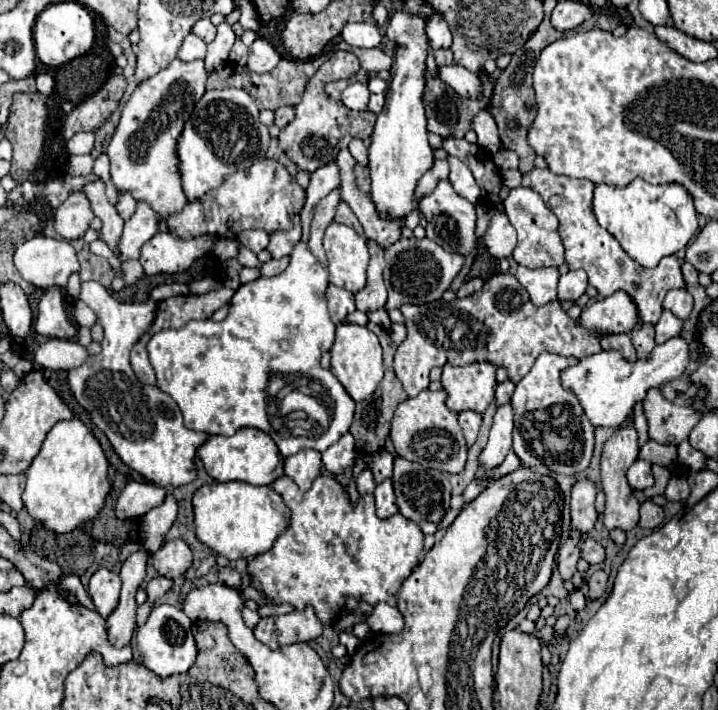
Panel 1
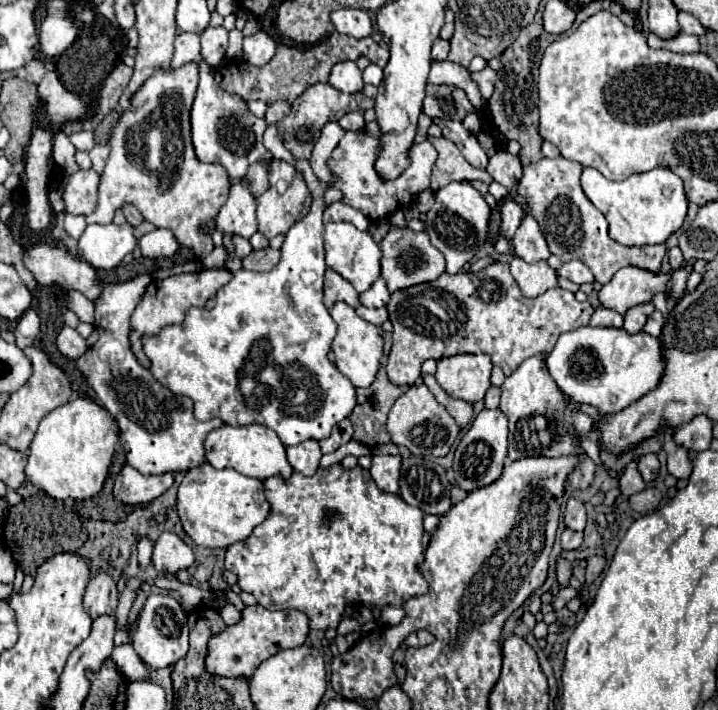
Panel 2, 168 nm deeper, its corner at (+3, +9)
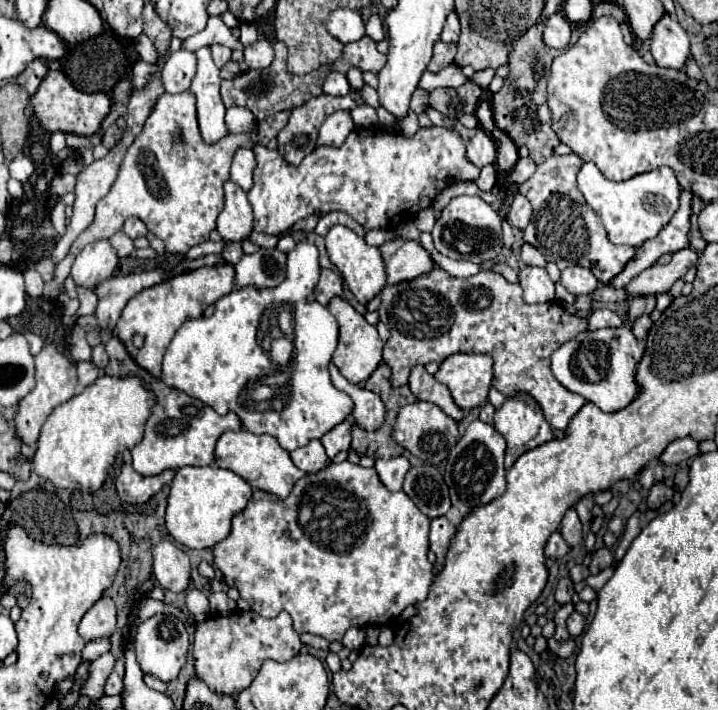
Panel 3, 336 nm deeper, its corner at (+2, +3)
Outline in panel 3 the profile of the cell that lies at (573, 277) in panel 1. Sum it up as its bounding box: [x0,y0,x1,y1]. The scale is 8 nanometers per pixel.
[561,266,599,294]

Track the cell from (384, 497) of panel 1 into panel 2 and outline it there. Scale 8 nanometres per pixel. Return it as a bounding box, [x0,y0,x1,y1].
[370,456,400,492]

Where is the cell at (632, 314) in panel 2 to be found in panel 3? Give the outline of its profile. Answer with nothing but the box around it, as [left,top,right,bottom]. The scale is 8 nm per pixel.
[627,296,655,324]

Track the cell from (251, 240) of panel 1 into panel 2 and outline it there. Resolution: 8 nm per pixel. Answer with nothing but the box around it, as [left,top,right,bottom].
[216,184,258,238]

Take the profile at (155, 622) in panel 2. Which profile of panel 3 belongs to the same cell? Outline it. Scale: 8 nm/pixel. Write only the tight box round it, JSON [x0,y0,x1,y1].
[135,614,189,682]

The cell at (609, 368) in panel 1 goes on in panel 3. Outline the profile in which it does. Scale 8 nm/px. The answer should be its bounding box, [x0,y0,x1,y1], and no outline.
[551,328,645,412]

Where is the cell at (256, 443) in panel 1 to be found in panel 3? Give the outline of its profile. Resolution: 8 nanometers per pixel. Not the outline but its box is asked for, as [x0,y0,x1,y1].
[215,430,305,498]

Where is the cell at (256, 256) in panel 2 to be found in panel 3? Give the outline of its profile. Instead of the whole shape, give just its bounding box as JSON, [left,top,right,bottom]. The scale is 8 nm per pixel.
[235,248,285,288]

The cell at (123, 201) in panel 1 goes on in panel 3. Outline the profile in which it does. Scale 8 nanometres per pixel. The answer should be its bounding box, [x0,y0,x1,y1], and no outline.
[123,216,147,238]

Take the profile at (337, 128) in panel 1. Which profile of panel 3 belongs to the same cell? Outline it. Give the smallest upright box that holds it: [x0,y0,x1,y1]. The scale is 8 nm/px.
[277,92,363,164]

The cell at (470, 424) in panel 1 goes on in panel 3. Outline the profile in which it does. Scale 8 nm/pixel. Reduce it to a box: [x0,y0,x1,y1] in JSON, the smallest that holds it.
[409,366,463,422]

